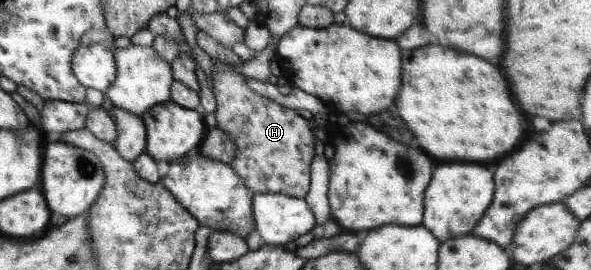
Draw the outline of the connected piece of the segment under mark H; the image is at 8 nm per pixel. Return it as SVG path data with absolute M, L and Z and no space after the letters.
M213 59L212 63L215 128L226 133L236 145L233 161L229 163L231 169L243 180L251 196L257 193L281 193L304 199L310 186L310 161L314 156L315 139L328 144L330 125L318 130L312 121L303 119L295 110L251 93L245 83L246 78L235 73L231 69L233 65L217 59Z

